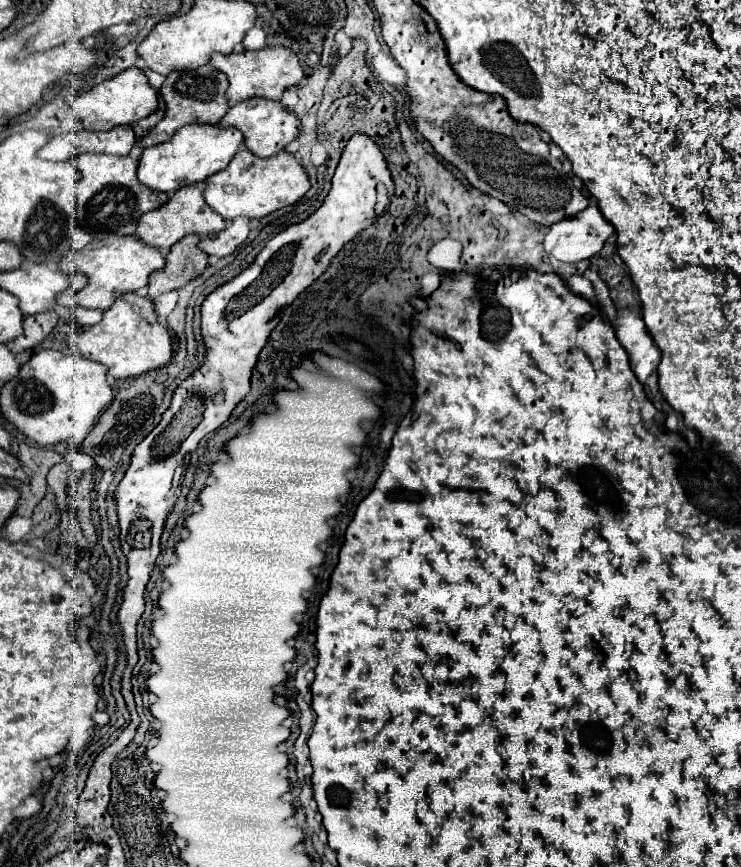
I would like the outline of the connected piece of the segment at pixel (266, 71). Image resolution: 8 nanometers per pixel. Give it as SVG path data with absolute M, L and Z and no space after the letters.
M274 46L274 48L262 48L262 50L246 50L246 52L232 52L232 54L214 54L210 56L210 64L218 70L224 72L228 78L228 90L226 98L230 106L260 96L268 100L280 100L282 92L296 86L304 72L300 68L300 62L296 54L290 48L284 46Z

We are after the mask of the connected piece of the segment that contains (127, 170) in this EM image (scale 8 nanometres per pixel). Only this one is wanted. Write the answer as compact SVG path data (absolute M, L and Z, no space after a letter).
M76 154L72 162L78 168L80 182L76 192L76 218L78 224L92 238L108 236L126 236L134 232L138 216L162 206L168 200L168 194L154 192L144 184L138 184L136 166L138 162L130 156L108 156L108 154Z

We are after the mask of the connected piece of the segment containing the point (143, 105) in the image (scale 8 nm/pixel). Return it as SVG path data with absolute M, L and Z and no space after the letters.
M132 66L116 74L114 78L104 80L94 88L72 96L70 106L76 112L76 116L82 120L86 130L110 130L114 126L132 124L140 118L150 116L158 108L158 92L148 84L142 70Z

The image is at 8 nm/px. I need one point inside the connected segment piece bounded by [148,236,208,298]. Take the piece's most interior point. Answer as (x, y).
(185, 261)

